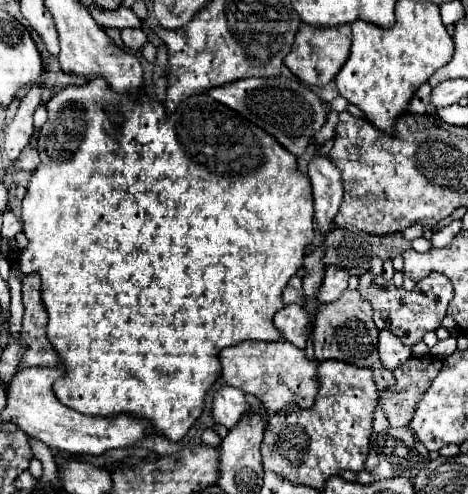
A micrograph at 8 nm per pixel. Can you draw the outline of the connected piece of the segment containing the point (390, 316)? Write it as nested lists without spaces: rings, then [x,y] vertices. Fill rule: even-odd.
[[[366,272],[366,274],[360,276],[358,292],[372,304],[376,328],[378,330],[384,330],[384,328],[390,330],[406,346],[412,346],[412,344],[420,342],[426,332],[436,330],[442,324],[442,318],[446,316],[446,308],[448,308],[450,298],[452,298],[450,280],[444,274],[438,274],[438,272],[420,280],[412,292],[406,292],[404,288],[396,288],[390,280],[384,280],[382,276]]]

